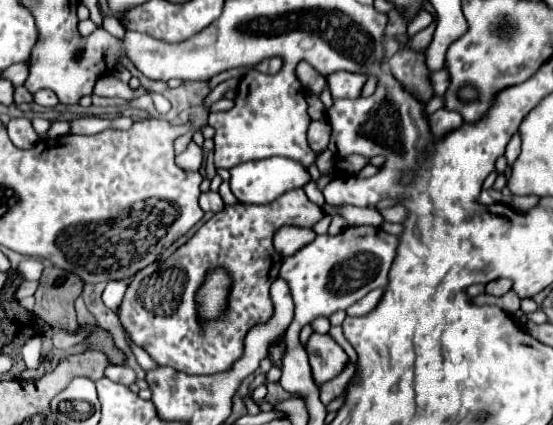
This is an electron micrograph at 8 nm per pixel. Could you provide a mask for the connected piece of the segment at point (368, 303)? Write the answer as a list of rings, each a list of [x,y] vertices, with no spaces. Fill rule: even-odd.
[[[373,289],[373,291],[369,291],[363,299],[359,299],[355,305],[351,305],[351,307],[347,309],[347,315],[367,315],[367,313],[377,305],[377,301],[379,301],[381,295],[383,295],[383,289]]]

